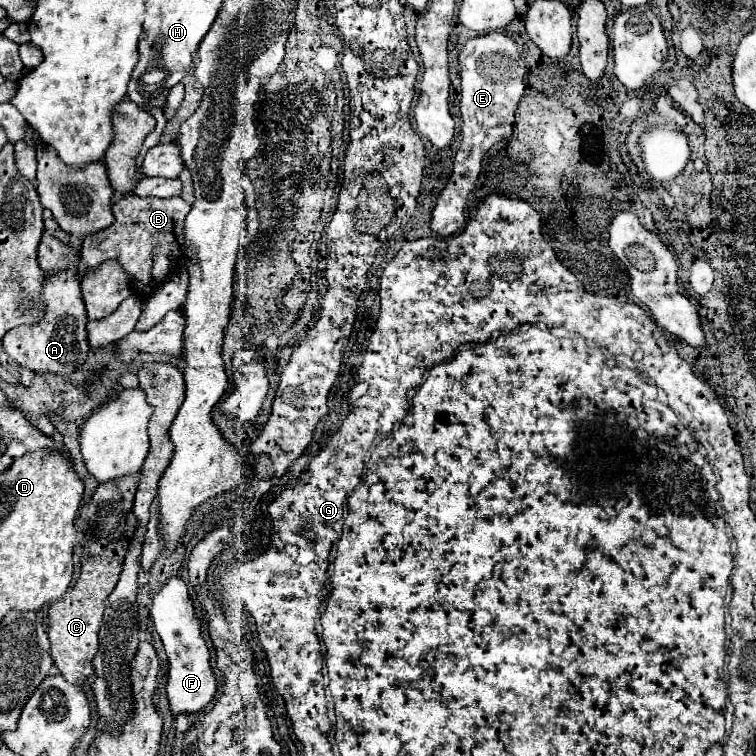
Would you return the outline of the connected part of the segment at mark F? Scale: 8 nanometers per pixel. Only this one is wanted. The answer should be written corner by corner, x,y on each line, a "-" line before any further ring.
171,576
161,586
161,590
153,596
151,618
169,660
167,698
171,704
171,712
177,716
177,714
193,714
203,710
215,696
217,680
211,672
209,648
205,638
201,636
201,626
199,620
195,618
193,604
189,600
187,584
179,576

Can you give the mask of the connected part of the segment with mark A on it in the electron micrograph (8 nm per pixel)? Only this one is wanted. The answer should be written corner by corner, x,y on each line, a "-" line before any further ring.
47,274
41,290
41,304
47,306
47,314
43,314
43,322
35,322
35,326
17,326
3,336
5,352
21,366
27,366
35,372
59,372
71,374
77,370
89,352
87,344
87,314
79,290
79,274

